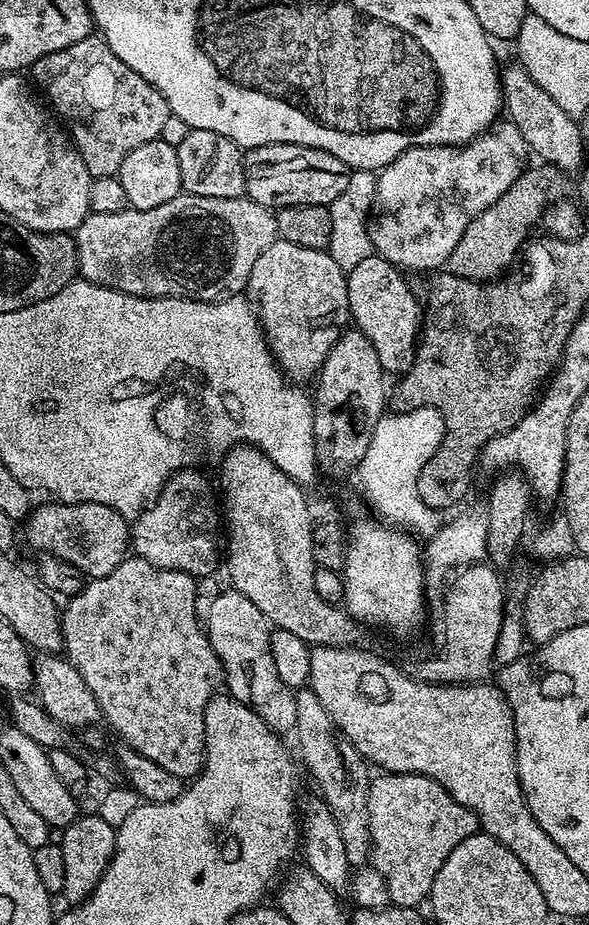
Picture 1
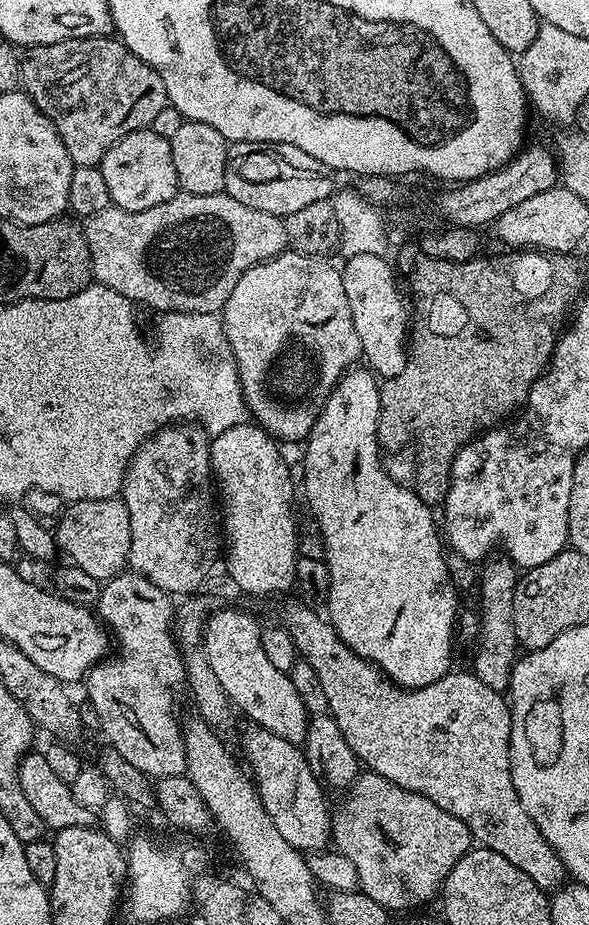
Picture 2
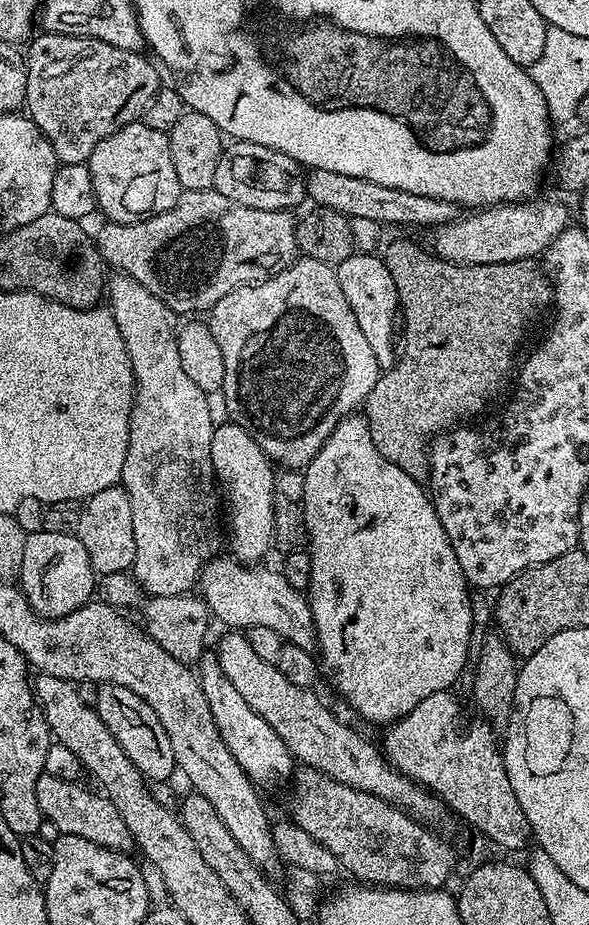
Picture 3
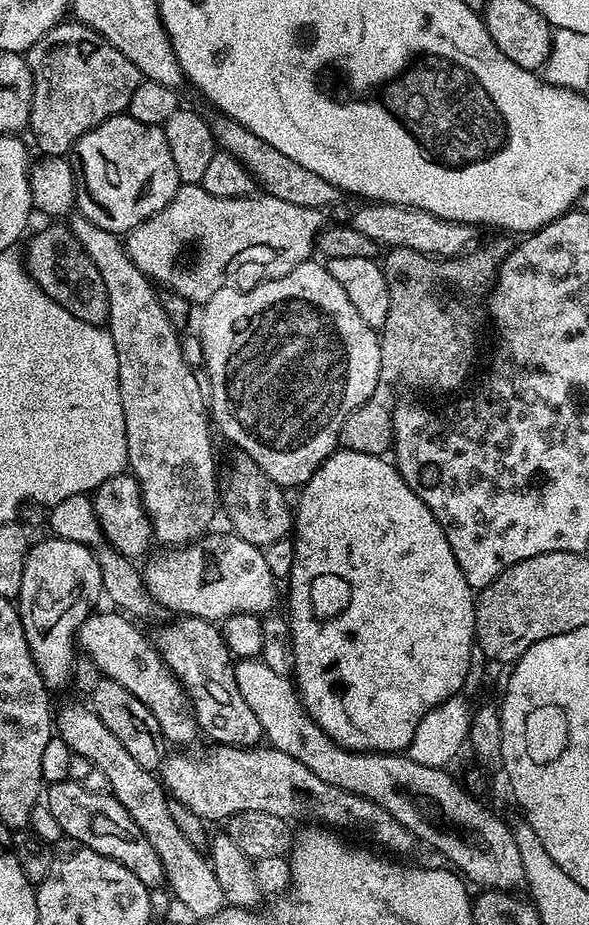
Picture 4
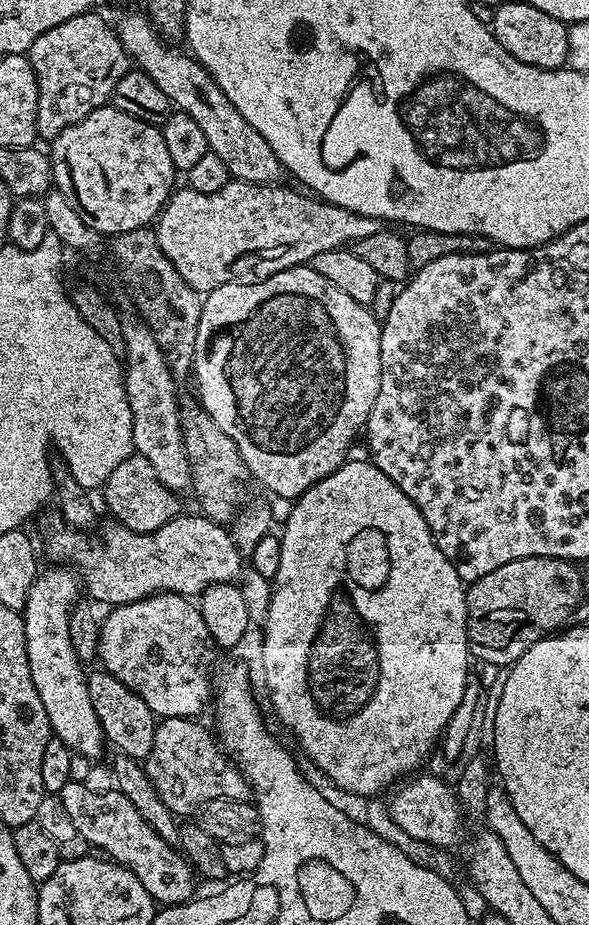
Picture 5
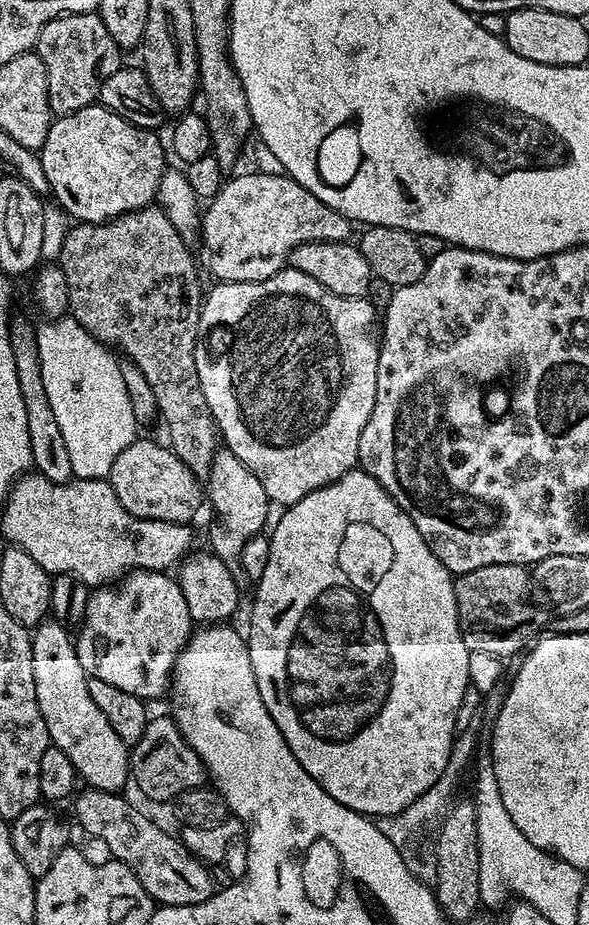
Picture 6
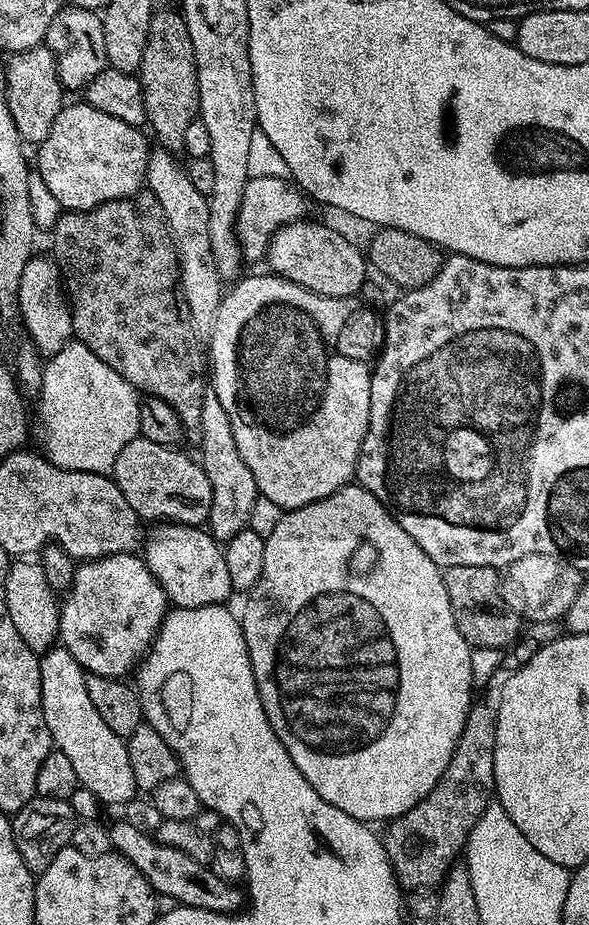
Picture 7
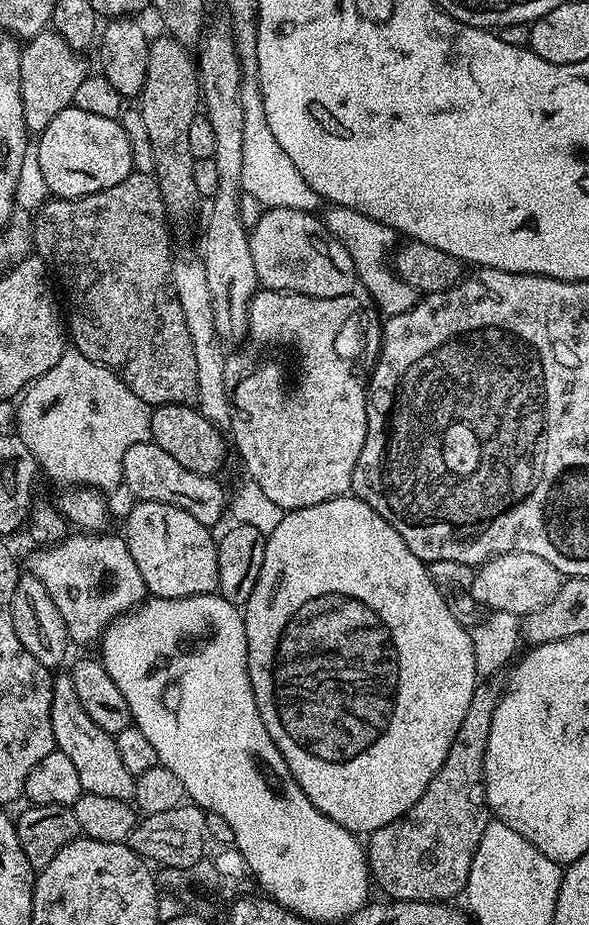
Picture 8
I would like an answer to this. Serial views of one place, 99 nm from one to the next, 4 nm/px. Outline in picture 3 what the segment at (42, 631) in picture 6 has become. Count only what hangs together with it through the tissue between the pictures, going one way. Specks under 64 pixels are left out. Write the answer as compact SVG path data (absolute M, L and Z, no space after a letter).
M71 531L68 532L28 532L26 547L22 553L22 570L18 587L28 599L28 605L37 616L45 620L57 620L74 610L78 610L83 604L93 599L92 591L97 591L98 574L92 568L90 556L86 554L86 548L82 546L80 539Z

